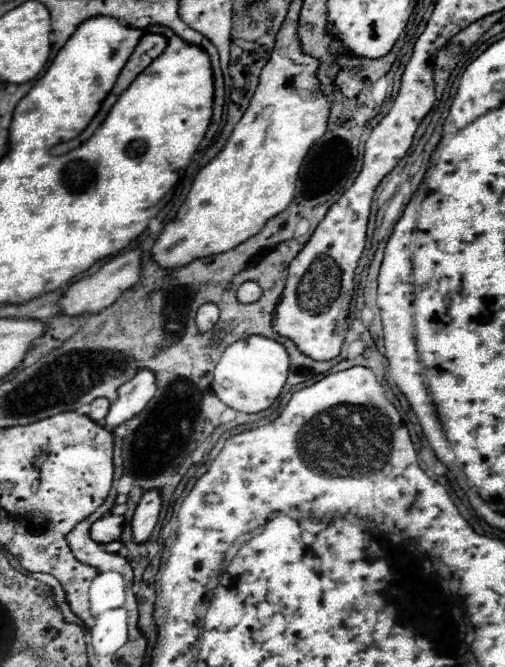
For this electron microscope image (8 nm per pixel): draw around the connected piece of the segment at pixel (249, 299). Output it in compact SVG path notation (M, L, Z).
M248 281L248 283L240 285L240 289L238 289L238 301L240 303L254 303L260 299L260 295L262 295L262 289L254 281Z

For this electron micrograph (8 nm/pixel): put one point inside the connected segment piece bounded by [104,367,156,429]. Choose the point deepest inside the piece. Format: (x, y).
(134, 395)

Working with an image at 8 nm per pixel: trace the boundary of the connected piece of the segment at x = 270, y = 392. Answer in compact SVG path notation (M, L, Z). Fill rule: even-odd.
M252 335L248 339L240 339L226 347L216 369L212 391L218 395L222 403L242 413L258 413L268 409L274 399L280 395L288 377L288 353L284 345L274 339Z

